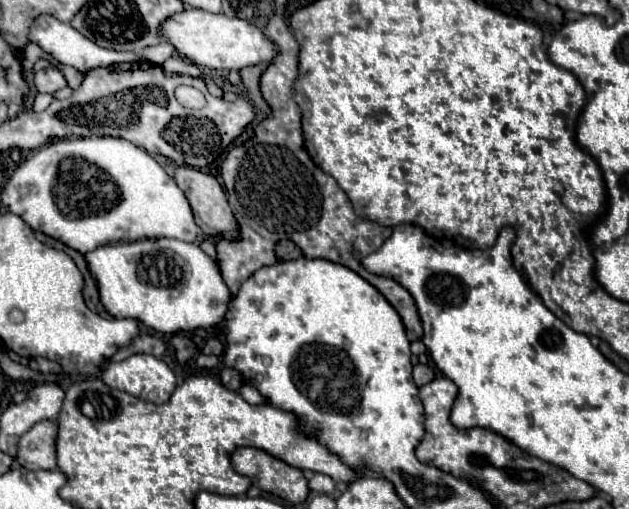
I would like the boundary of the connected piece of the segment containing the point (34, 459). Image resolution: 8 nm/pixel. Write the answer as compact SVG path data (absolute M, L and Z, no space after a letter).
M38 421L18 441L16 461L32 471L56 469L56 425L52 421Z

